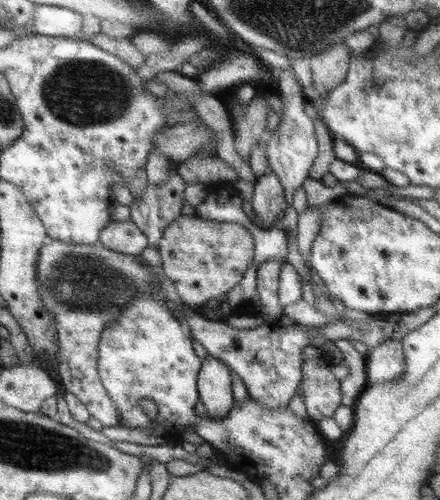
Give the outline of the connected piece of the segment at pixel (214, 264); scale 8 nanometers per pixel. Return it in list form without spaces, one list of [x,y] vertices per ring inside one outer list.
[[[182,215],[166,227],[159,249],[163,269],[182,301],[201,308],[208,299],[217,299],[240,283],[254,259],[255,239],[238,223],[210,222],[197,215]]]

